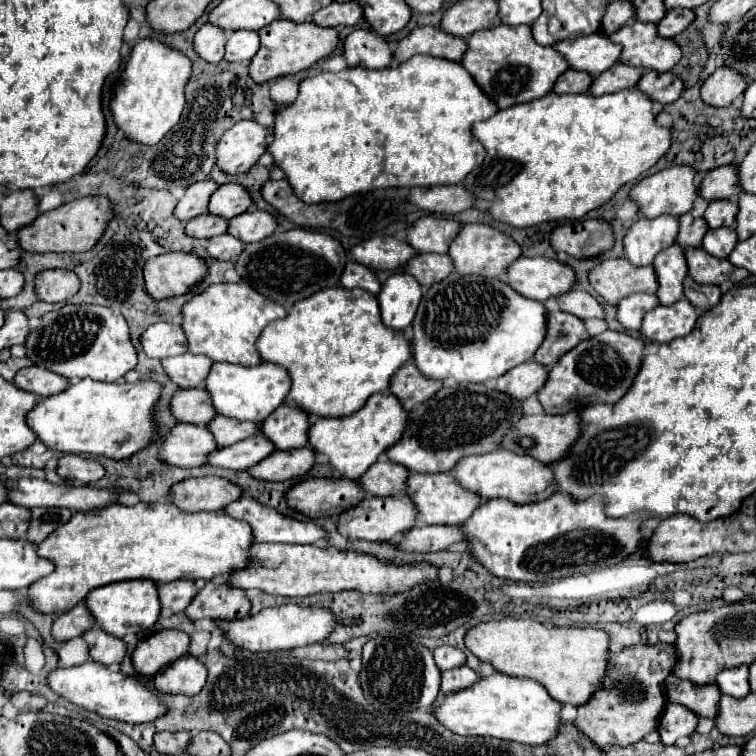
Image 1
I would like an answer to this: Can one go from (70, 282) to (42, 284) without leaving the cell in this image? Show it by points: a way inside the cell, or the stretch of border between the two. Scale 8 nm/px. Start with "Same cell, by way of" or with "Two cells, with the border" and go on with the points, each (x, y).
Same cell, by way of (56, 286)

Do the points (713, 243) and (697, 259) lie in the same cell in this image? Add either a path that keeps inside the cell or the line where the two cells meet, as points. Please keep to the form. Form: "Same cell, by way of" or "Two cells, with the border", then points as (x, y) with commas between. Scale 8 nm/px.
Two cells, with the border (702, 247), (702, 249), (706, 250), (706, 253), (712, 254), (714, 257), (720, 259), (728, 259)

